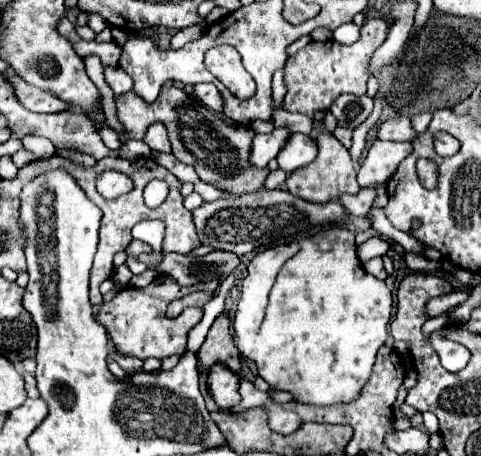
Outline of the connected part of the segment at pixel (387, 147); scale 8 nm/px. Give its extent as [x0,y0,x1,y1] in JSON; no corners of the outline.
[357,140,411,186]

